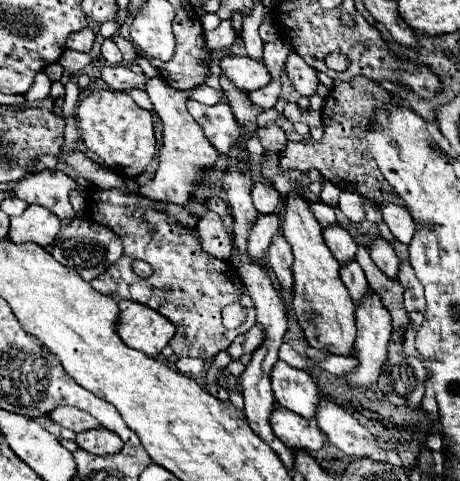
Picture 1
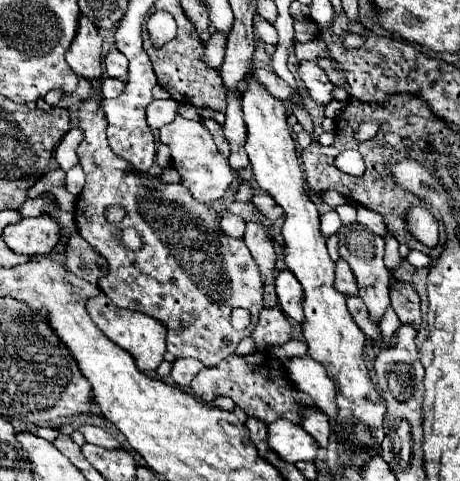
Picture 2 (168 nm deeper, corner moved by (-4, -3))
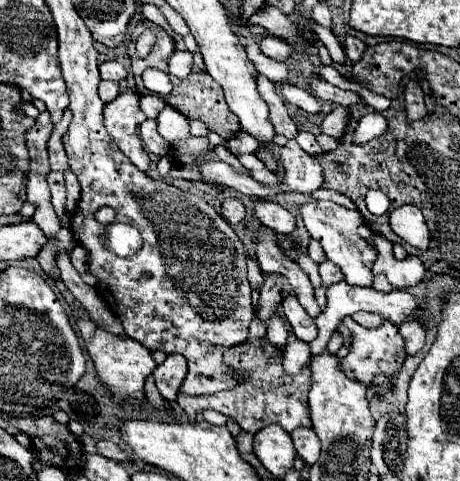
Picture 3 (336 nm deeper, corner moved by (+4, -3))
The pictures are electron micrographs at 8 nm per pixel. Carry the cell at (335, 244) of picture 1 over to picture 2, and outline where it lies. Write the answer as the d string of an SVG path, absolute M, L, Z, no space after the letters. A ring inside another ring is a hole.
M340 259L336 263L336 283L334 283L336 291L342 293L344 297L352 297L352 295L358 295L358 283L348 267L348 263L344 263L344 259Z

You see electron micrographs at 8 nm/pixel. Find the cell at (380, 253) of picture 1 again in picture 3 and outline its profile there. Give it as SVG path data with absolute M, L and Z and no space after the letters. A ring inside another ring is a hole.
M406 319L404 323L398 325L398 331L404 337L408 355L414 355L414 353L418 353L422 349L422 345L424 345L424 329L422 329L422 325L414 323L414 319Z

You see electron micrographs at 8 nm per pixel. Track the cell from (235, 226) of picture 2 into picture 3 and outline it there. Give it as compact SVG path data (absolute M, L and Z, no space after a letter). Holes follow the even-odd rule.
M228 199L222 203L222 209L220 209L220 215L230 223L230 225L236 225L244 219L246 215L246 209L244 205L238 201L238 199Z

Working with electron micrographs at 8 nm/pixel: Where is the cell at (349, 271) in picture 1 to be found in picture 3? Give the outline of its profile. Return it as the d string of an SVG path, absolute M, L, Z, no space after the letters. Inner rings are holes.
M342 319L344 327L350 329L352 333L352 345L350 345L350 351L348 355L342 359L342 371L352 377L352 379L358 379L360 383L364 383L366 387L372 387L374 385L374 377L378 373L384 373L384 375L394 375L404 357L406 357L406 349L404 349L404 339L400 337L396 325L384 321L378 329L368 329L368 327L362 327L358 325L354 319Z

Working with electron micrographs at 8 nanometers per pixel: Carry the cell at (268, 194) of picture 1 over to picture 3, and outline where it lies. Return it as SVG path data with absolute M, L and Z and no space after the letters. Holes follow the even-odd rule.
M256 199L252 209L254 209L254 215L258 217L258 221L272 227L276 233L292 233L296 227L294 217L278 203Z

